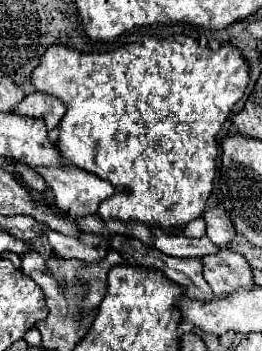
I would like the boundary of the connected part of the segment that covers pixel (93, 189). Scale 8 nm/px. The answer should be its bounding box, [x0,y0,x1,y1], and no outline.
[38,164,118,216]

